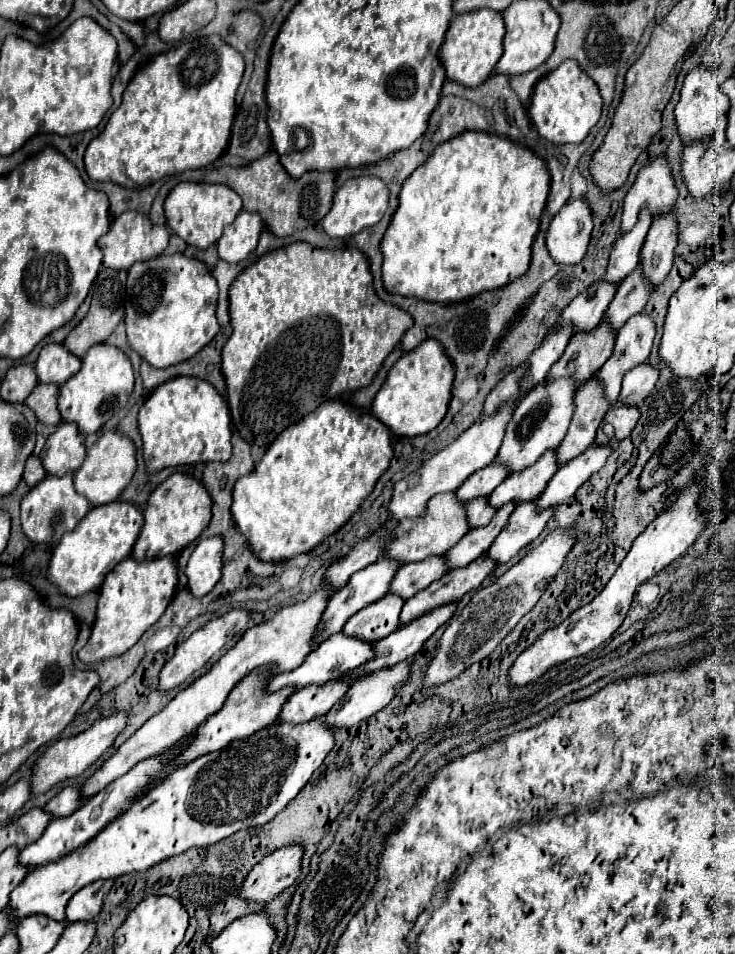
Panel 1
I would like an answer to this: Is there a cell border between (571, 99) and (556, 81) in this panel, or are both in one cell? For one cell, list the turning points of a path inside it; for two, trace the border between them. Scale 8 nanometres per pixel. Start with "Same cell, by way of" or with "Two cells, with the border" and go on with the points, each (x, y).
Same cell, by way of (569, 89)

